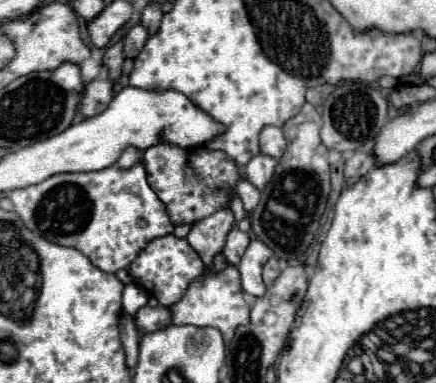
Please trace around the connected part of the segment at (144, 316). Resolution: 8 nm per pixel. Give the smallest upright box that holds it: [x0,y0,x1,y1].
[136,305,172,333]

